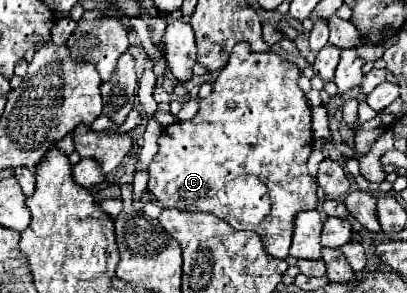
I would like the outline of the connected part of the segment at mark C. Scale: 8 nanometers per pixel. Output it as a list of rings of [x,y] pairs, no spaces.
[[[242,41],[238,45],[234,45],[232,53],[230,53],[230,61],[228,65],[220,71],[218,79],[214,81],[214,89],[212,93],[200,101],[200,109],[196,113],[194,119],[190,121],[174,121],[172,125],[164,127],[160,139],[158,139],[158,153],[154,157],[154,161],[148,167],[148,191],[154,193],[154,197],[160,201],[162,207],[176,207],[180,211],[202,211],[202,213],[212,213],[224,221],[234,223],[238,229],[250,229],[254,233],[258,233],[268,249],[268,253],[272,257],[278,259],[286,259],[288,257],[288,249],[290,249],[290,241],[292,241],[292,221],[294,215],[298,211],[308,211],[308,209],[316,209],[318,205],[318,197],[316,197],[316,183],[314,179],[308,175],[306,169],[306,159],[310,155],[310,143],[314,141],[312,137],[312,127],[310,127],[310,105],[308,99],[304,97],[302,89],[298,87],[298,79],[300,79],[300,69],[296,63],[276,55],[276,53],[254,53],[250,49],[250,43]]]

